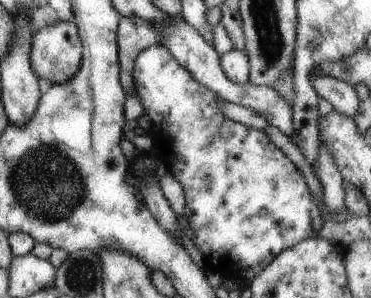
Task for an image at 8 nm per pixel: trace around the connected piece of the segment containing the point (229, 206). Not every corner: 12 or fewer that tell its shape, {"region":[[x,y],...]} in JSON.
{"region":[[165,47],[132,62],[206,266],[251,280],[323,220],[293,162]]}

